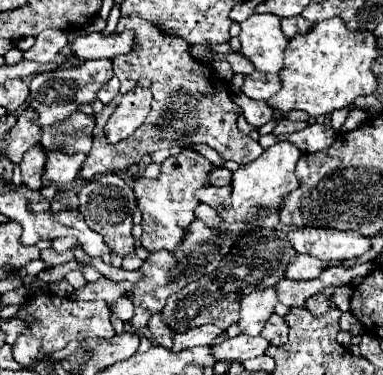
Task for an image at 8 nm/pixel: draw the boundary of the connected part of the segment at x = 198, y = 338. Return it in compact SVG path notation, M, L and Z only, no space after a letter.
M205 324L205 326L197 326L193 330L187 330L185 334L175 334L175 344L173 350L181 352L185 348L193 348L193 346L207 346L211 344L215 338L219 338L223 334L223 330L217 330L217 326L213 324Z

